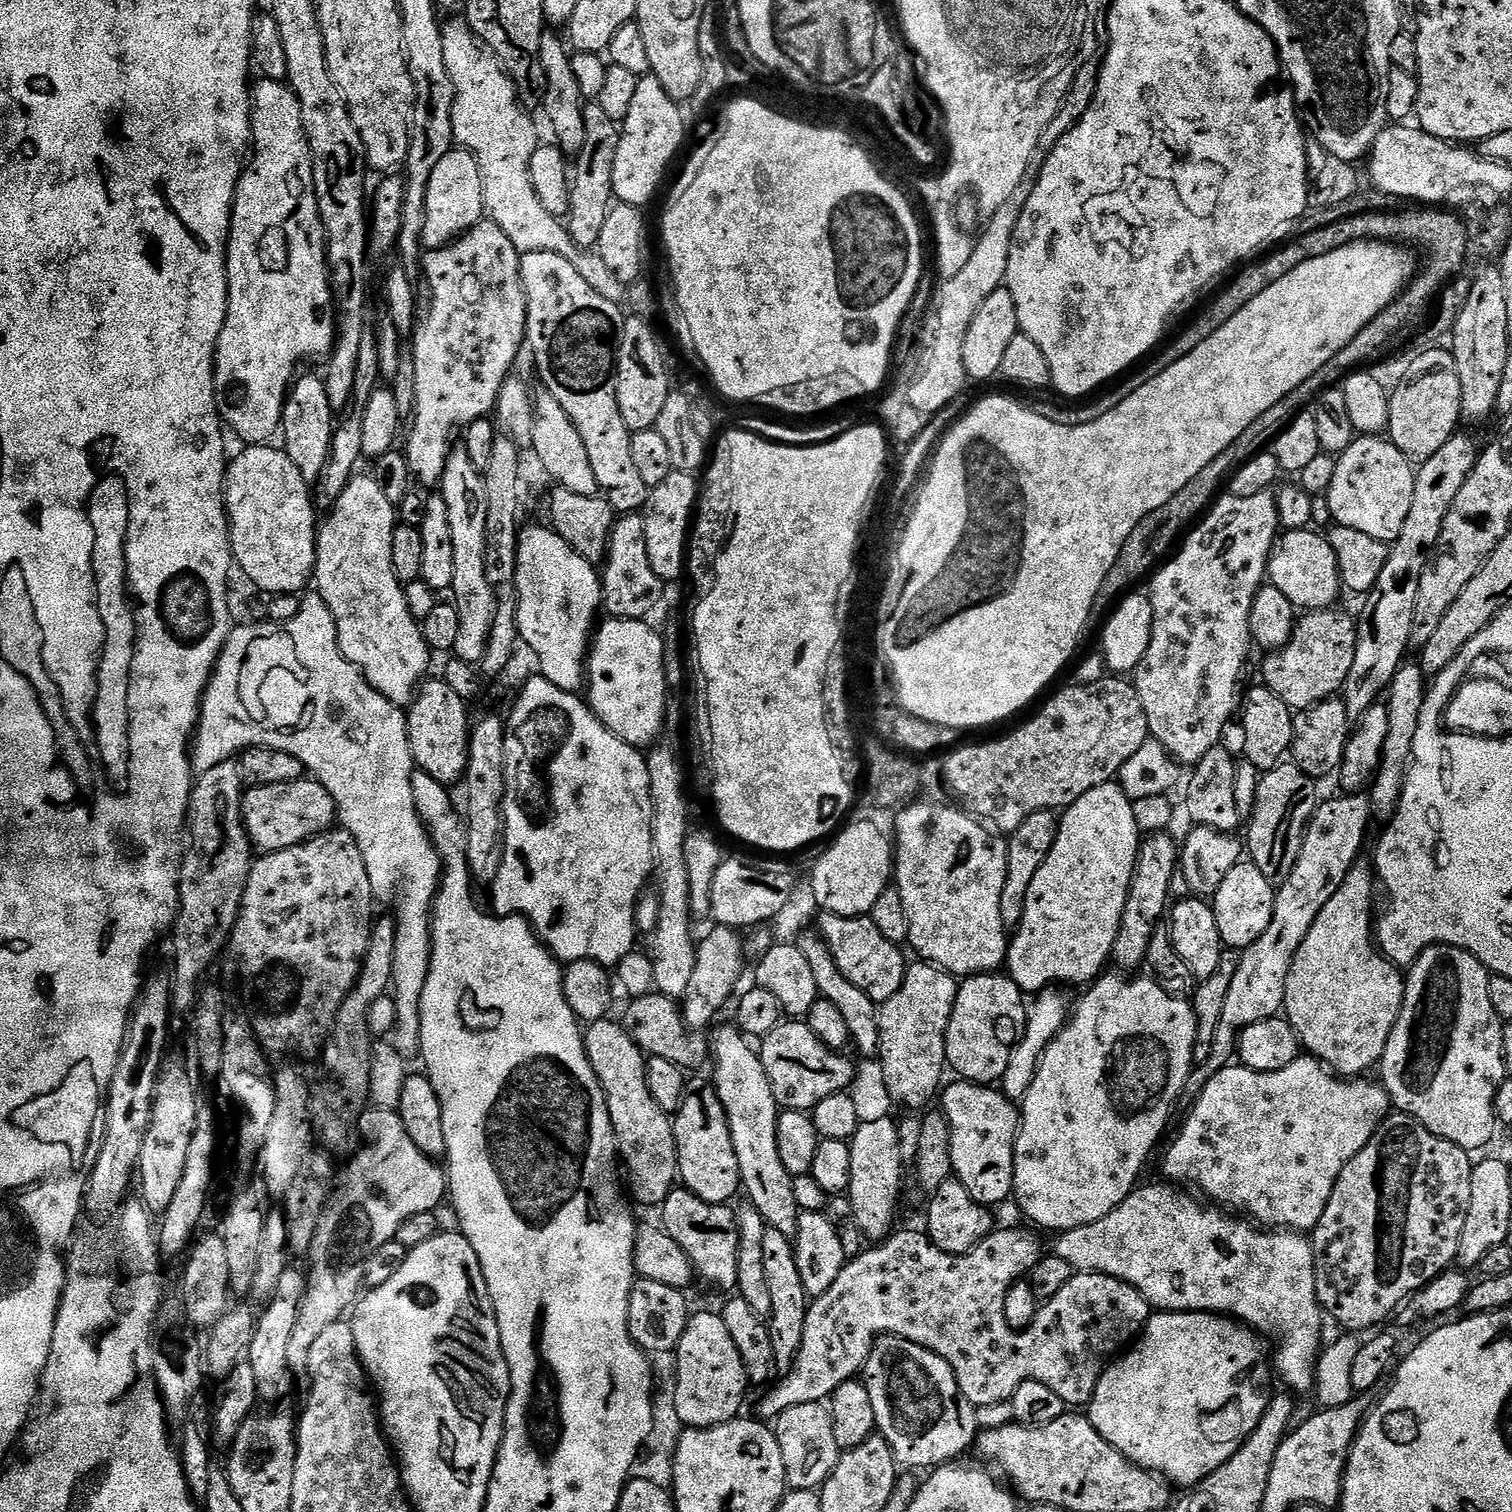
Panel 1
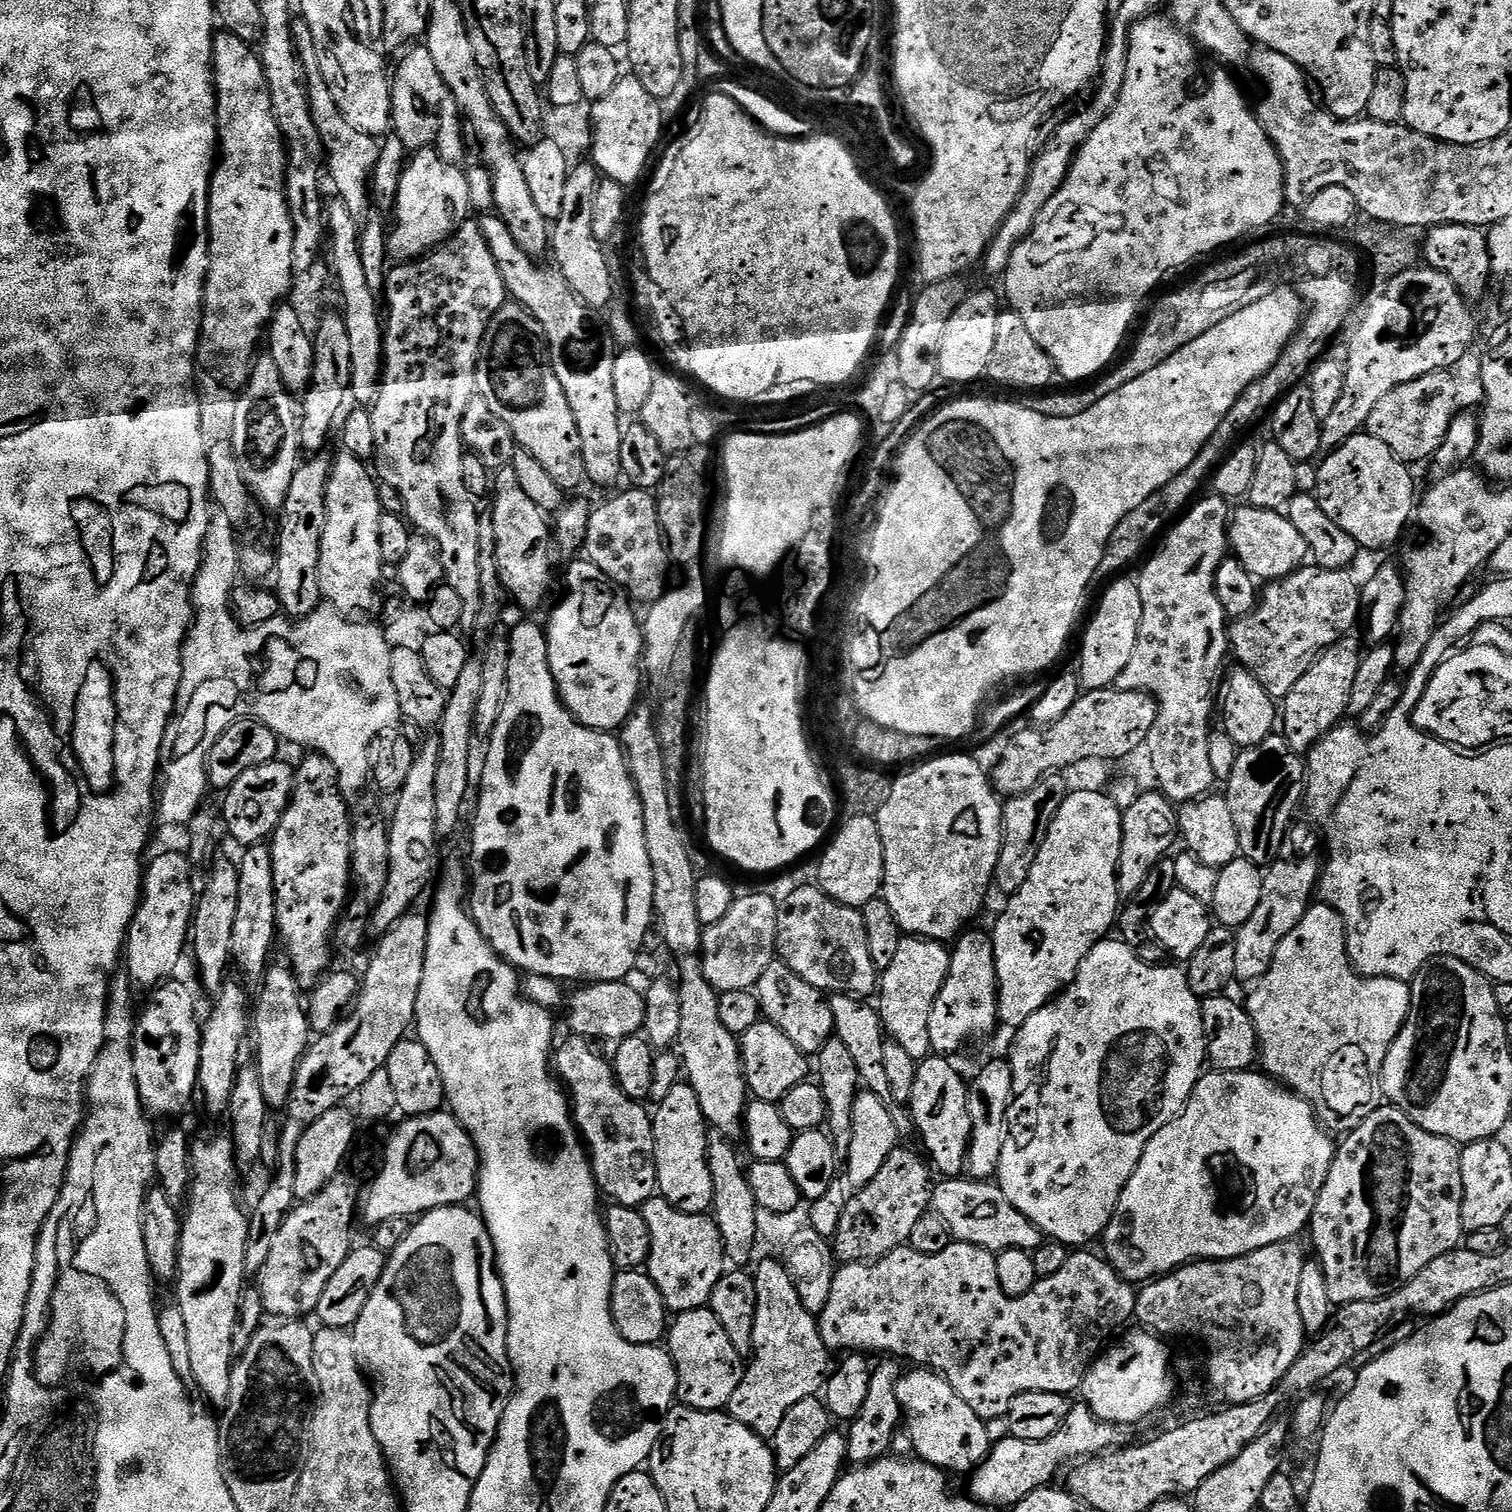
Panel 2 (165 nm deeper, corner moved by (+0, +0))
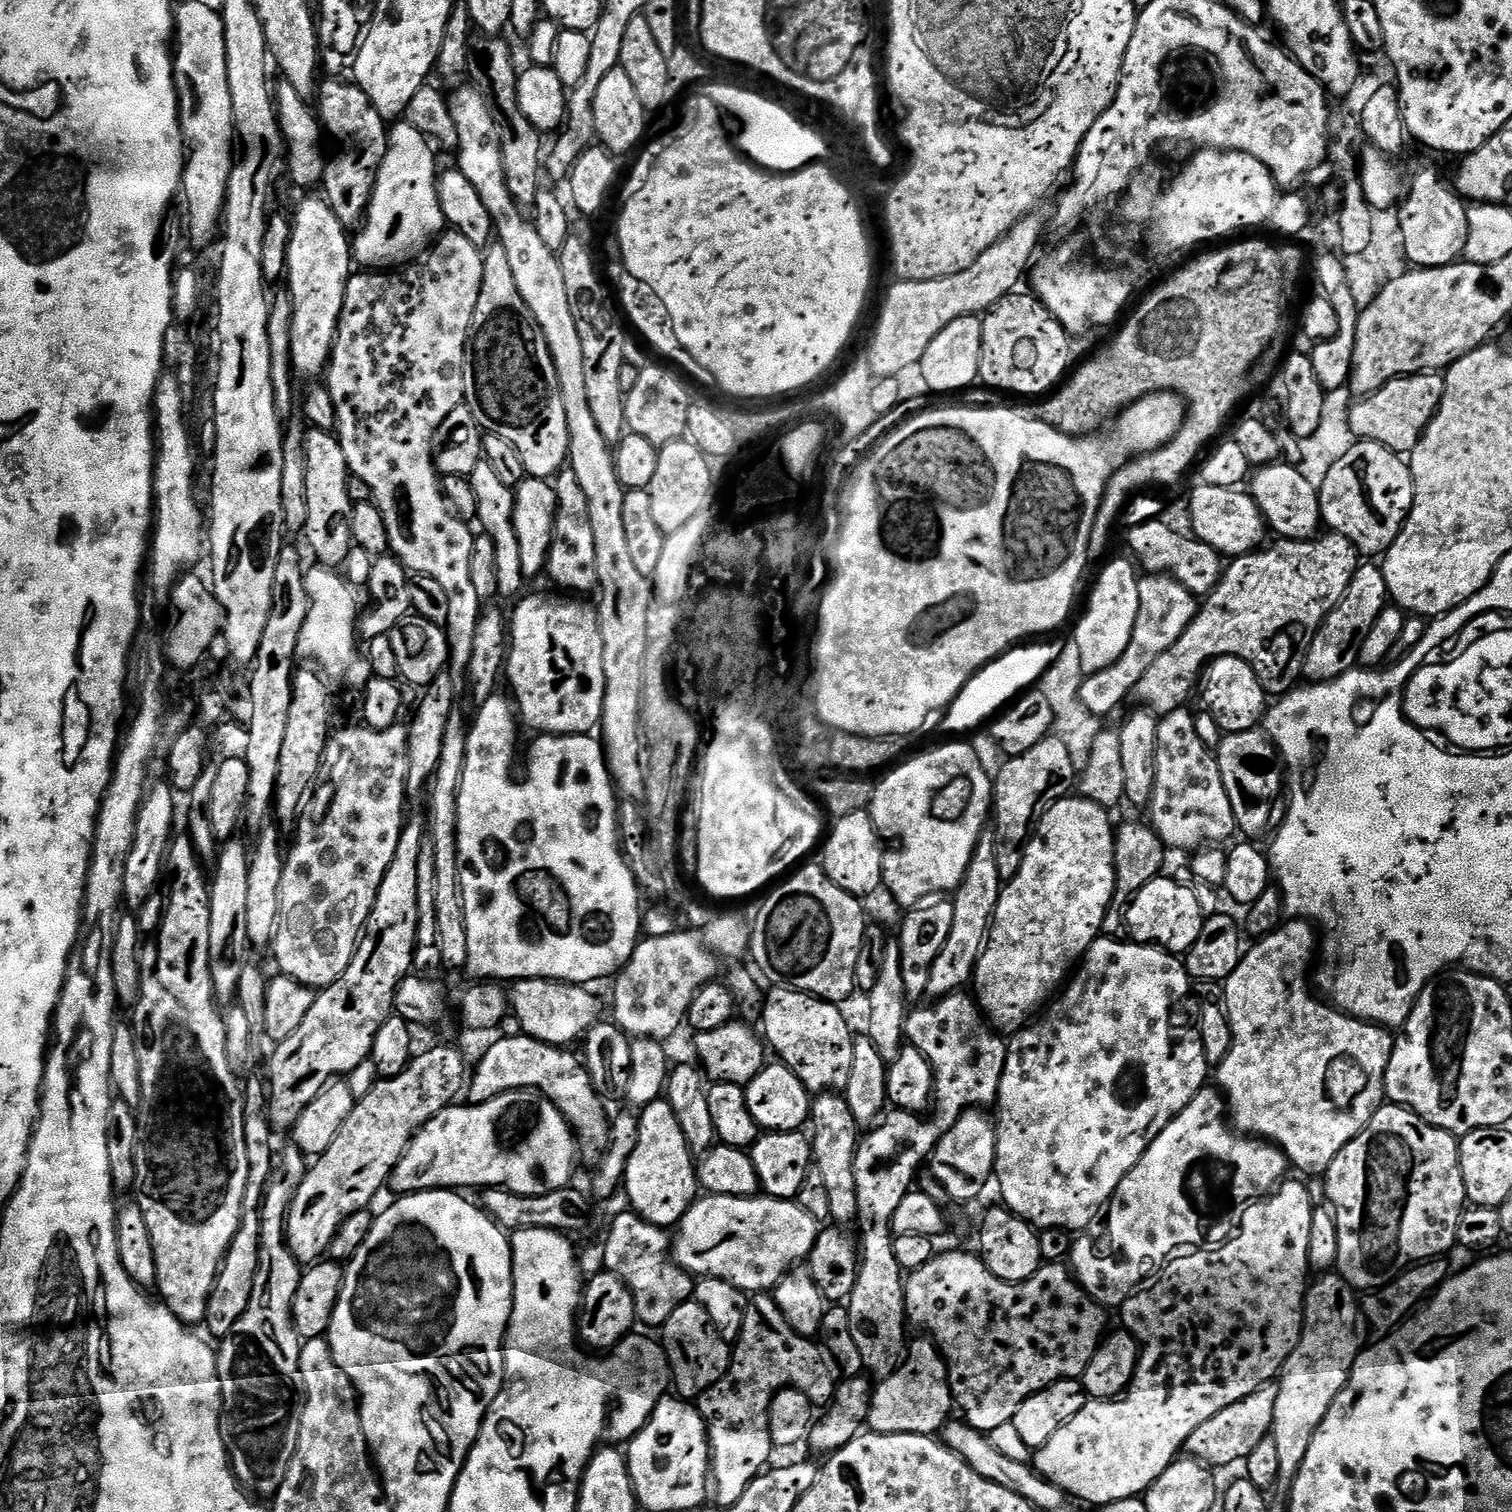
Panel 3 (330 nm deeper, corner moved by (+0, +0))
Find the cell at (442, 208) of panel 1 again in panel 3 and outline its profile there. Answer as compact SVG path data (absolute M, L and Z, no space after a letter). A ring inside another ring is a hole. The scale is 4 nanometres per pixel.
M396 122L391 125L388 153L376 175L368 214L354 236L357 265L368 270L377 266L403 266L410 258L419 257L445 231L435 151L433 141L412 124Z

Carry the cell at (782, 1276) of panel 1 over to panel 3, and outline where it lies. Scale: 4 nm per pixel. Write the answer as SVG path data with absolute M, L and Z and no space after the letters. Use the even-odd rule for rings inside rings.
M756 1294L748 1301L746 1322L742 1322L742 1334L736 1339L730 1352L728 1373L699 1397L698 1407L704 1416L704 1423L708 1426L708 1440L712 1450L711 1483L714 1485L714 1500L721 1504L721 1509L726 1510L750 1486L750 1482L761 1472L769 1467L774 1445L770 1438L770 1414L768 1408L772 1400L784 1388L798 1388L802 1392L817 1394L820 1392L821 1405L827 1406L836 1397L836 1389L840 1387L842 1379L838 1365L832 1359L823 1343L815 1339L798 1334L786 1322L786 1314L778 1306L775 1295Z

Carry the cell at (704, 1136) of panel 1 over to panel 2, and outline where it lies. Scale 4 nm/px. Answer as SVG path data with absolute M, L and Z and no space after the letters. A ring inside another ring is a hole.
M686 1082L675 1084L666 1098L655 1105L652 1129L659 1195L686 1214L705 1215L712 1207L714 1194L714 1182L706 1162L710 1125L702 1114L702 1106L698 1106L698 1094L694 1094L691 1086Z

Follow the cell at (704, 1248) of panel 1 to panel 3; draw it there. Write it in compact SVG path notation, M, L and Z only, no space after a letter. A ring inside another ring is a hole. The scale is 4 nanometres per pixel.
M625 1210L612 1220L604 1240L603 1267L628 1284L636 1302L636 1318L641 1325L659 1329L678 1306L694 1296L694 1277L674 1259L674 1240L665 1229L643 1220L637 1212Z

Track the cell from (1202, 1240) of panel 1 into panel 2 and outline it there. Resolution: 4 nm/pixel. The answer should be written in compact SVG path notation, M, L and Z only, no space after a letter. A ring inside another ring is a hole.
M944 1178L933 1187L931 1211L940 1215L942 1222L959 1243L973 1244L993 1254L1011 1248L1034 1253L1045 1243L1046 1237L1015 1208L1002 1194L999 1183L971 1178Z

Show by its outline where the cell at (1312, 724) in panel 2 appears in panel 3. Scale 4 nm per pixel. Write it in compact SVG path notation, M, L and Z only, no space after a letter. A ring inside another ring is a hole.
M1361 563L1350 582L1348 593L1344 595L1344 600L1324 619L1322 626L1316 631L1308 660L1304 663L1304 676L1312 682L1336 680L1351 668L1357 667L1360 664L1362 642L1366 642L1366 634L1370 634L1388 599L1383 567L1379 563Z

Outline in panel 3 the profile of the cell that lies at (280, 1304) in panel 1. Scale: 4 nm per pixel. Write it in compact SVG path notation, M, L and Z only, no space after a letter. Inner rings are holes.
M436 1046L424 1054L417 1053L402 1074L379 1079L370 1092L359 1099L352 1108L350 1117L343 1123L338 1137L326 1151L311 1165L304 1176L302 1186L296 1190L295 1198L285 1221L285 1236L288 1248L303 1265L317 1263L331 1249L333 1239L340 1226L353 1214L365 1211L368 1205L385 1188L398 1162L404 1156L409 1142L424 1128L430 1118L438 1115L444 1108L451 1107L459 1094L463 1093L468 1076L467 1059L459 1047Z

